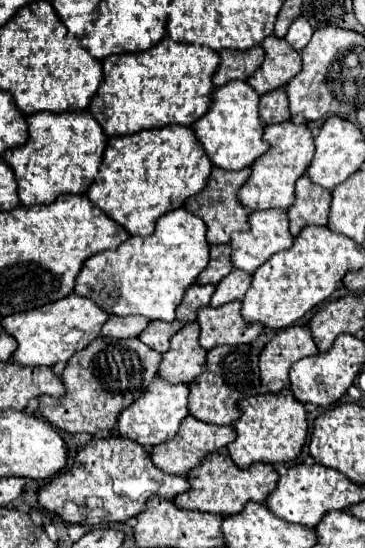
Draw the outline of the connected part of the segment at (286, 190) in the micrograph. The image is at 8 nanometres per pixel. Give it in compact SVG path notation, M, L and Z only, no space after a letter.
M292 121L270 125L264 131L264 141L270 143L270 151L264 153L252 165L252 175L240 189L240 203L250 211L260 209L288 209L296 201L294 185L296 179L306 173L314 155L314 137L306 125L296 125Z

